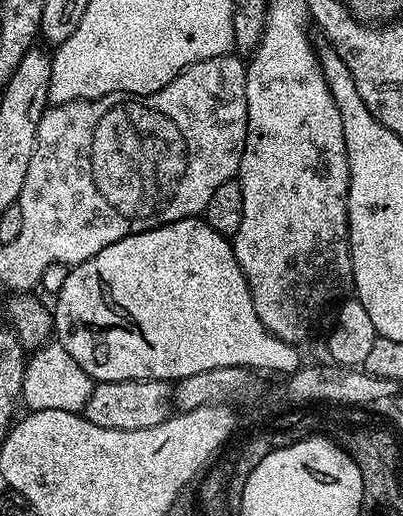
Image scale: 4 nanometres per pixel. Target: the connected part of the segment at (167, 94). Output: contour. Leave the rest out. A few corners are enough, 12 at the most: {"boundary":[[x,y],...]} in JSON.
{"boundary":[[246,62],[46,108],[25,249],[72,267],[204,214]]}

